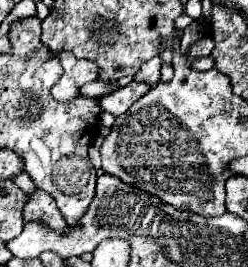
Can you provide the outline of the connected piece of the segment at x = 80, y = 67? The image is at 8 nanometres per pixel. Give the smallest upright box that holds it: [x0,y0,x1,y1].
[53,52,99,102]

